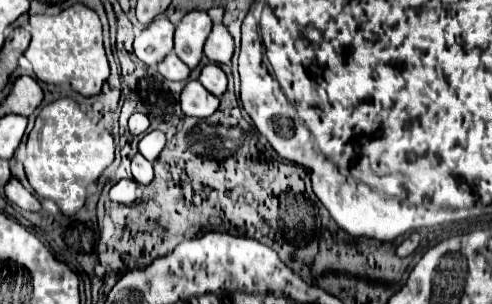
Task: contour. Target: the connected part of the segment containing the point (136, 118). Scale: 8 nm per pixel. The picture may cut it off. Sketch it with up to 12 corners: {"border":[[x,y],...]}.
{"border":[[145,114],[129,118],[129,132],[139,136],[149,128]]}

